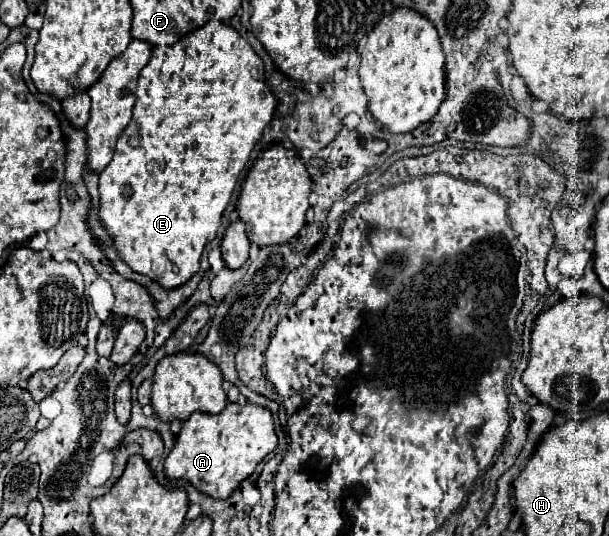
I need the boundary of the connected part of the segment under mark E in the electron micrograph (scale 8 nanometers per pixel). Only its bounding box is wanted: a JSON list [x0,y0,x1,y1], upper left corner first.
[98,22,278,288]

